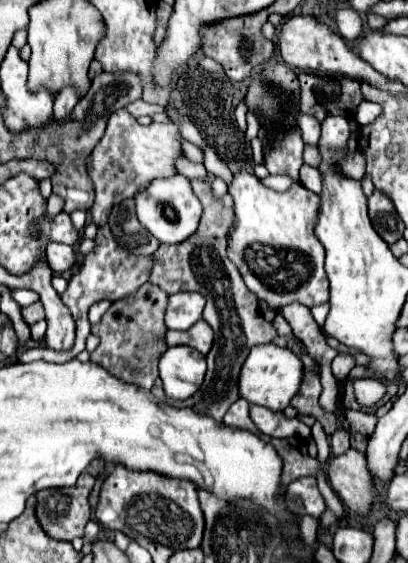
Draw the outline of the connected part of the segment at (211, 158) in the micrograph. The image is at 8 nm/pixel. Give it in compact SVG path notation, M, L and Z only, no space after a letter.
M206 146L206 150L204 150L204 158L206 158L204 166L206 166L206 170L208 170L212 176L222 178L226 184L232 182L232 172L230 172L228 166L216 156L216 152L212 150L212 146Z

